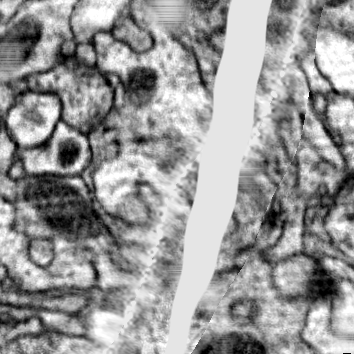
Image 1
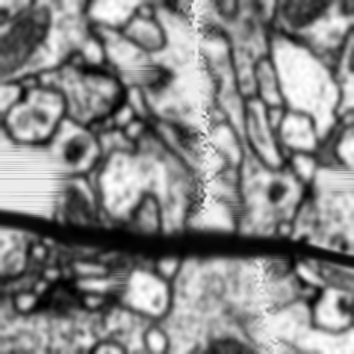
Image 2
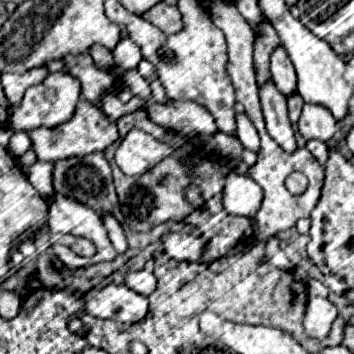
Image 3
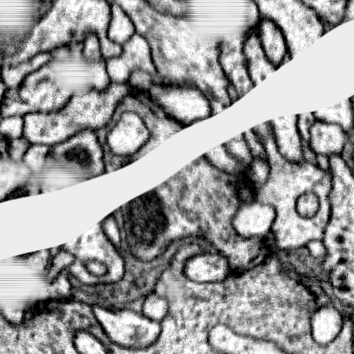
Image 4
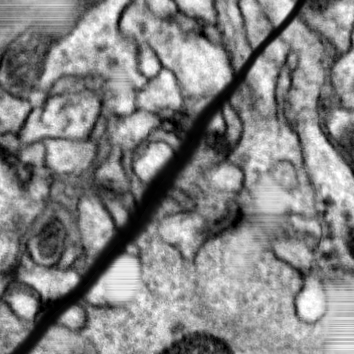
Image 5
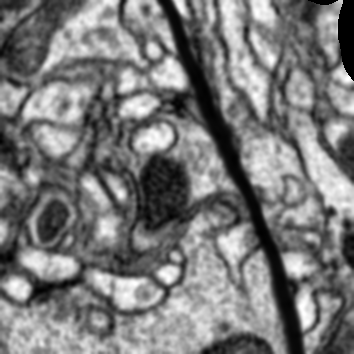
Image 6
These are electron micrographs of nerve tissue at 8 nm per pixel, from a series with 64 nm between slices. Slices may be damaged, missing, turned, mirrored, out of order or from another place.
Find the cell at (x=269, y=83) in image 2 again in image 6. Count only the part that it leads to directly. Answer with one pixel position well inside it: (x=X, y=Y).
(x=269, y=52)

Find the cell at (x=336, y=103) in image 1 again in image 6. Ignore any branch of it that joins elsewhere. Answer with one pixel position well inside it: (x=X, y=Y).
(x=299, y=89)

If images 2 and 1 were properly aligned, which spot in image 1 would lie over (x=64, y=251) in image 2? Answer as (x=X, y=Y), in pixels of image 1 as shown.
(x=13, y=281)

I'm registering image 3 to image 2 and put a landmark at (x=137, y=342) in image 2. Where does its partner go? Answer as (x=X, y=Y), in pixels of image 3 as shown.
(x=119, y=350)

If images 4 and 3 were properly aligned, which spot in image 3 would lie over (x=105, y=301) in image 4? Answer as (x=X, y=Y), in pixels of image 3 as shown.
(x=94, y=277)

